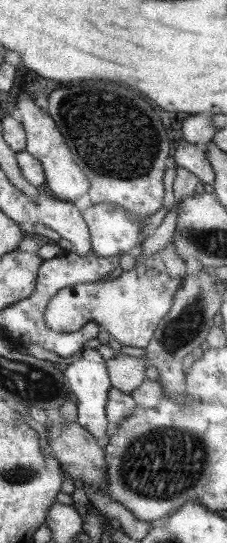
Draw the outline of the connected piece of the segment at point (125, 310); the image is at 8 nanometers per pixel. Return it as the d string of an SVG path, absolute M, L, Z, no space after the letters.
M170 241L151 255L139 252L134 257L132 269L128 271L120 270L109 279L80 283L58 291L58 294L50 298L44 318L48 327L66 333L80 329L86 322L95 321L102 324L110 337L121 346L144 349L149 345L161 319L169 313L185 275L184 260Z

